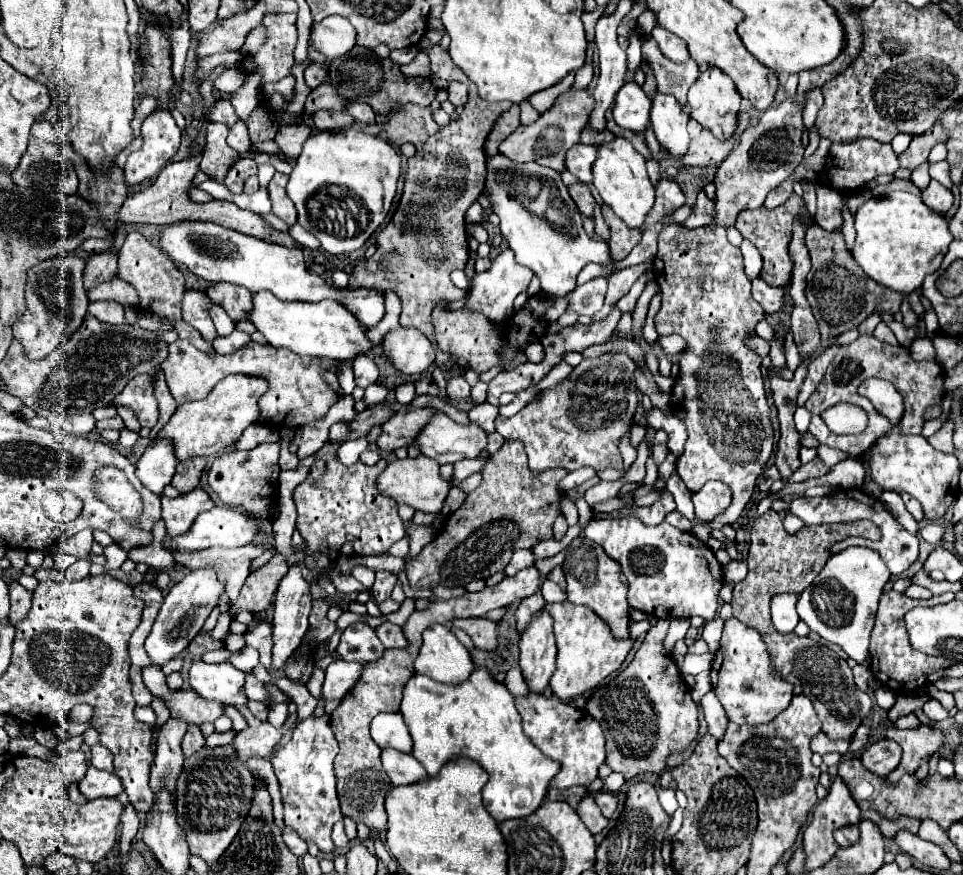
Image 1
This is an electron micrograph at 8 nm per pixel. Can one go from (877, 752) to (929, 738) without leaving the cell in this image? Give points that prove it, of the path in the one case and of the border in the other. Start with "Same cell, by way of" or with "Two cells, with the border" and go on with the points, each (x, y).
Two cells, with the border (885, 778), (894, 769), (899, 767), (903, 753), (898, 743), (887, 738)

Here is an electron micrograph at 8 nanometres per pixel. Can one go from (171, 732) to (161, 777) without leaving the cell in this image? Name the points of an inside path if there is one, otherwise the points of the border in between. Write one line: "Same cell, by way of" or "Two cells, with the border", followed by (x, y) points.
Same cell, by way of (163, 742)

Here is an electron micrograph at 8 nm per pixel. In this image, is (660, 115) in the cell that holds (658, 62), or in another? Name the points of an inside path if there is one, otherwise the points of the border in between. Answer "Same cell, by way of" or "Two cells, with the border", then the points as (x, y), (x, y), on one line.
Two cells, with the border (657, 90), (667, 94), (674, 95), (674, 97), (678, 100), (678, 103), (680, 103), (680, 105), (682, 106)

